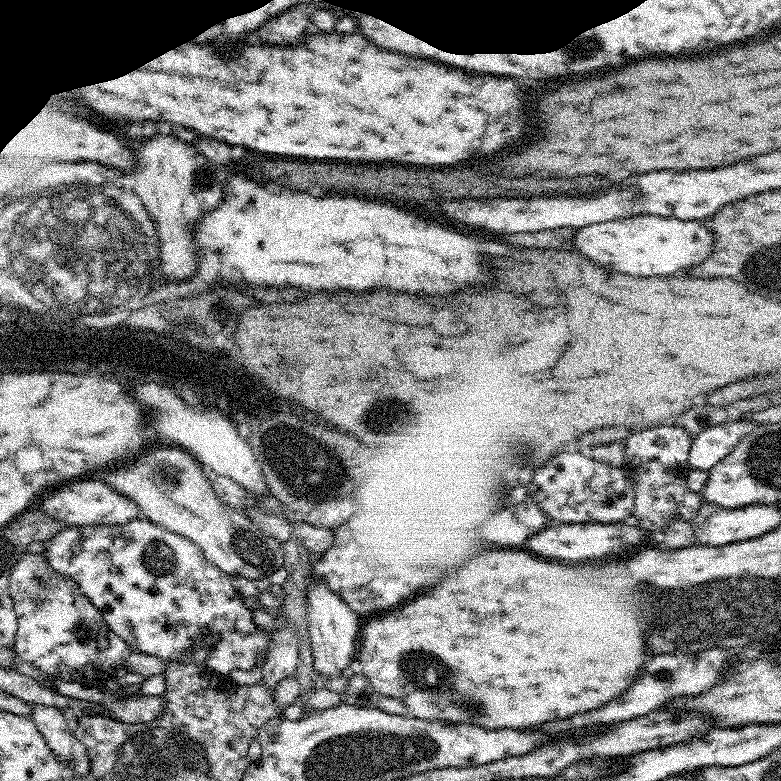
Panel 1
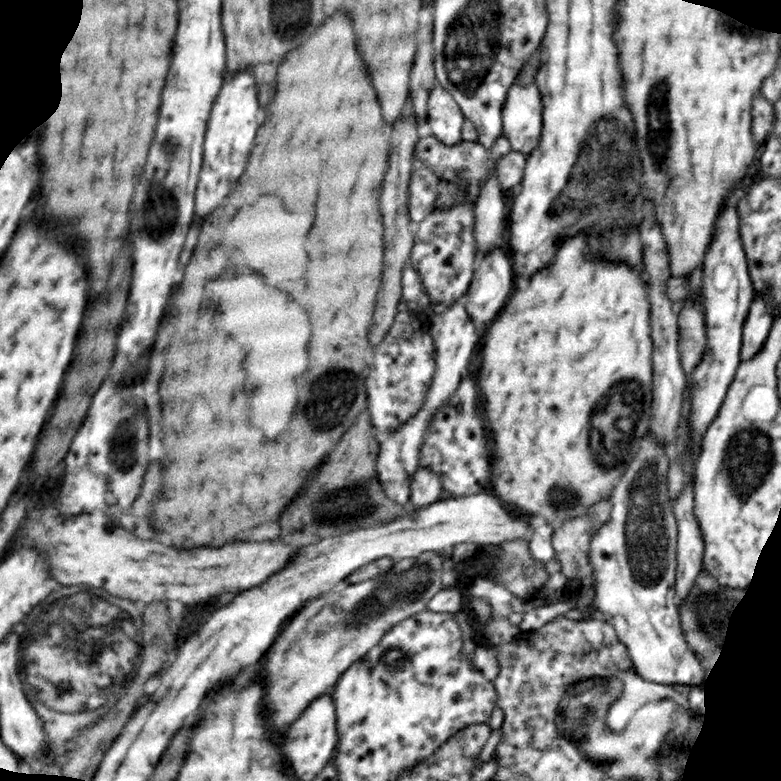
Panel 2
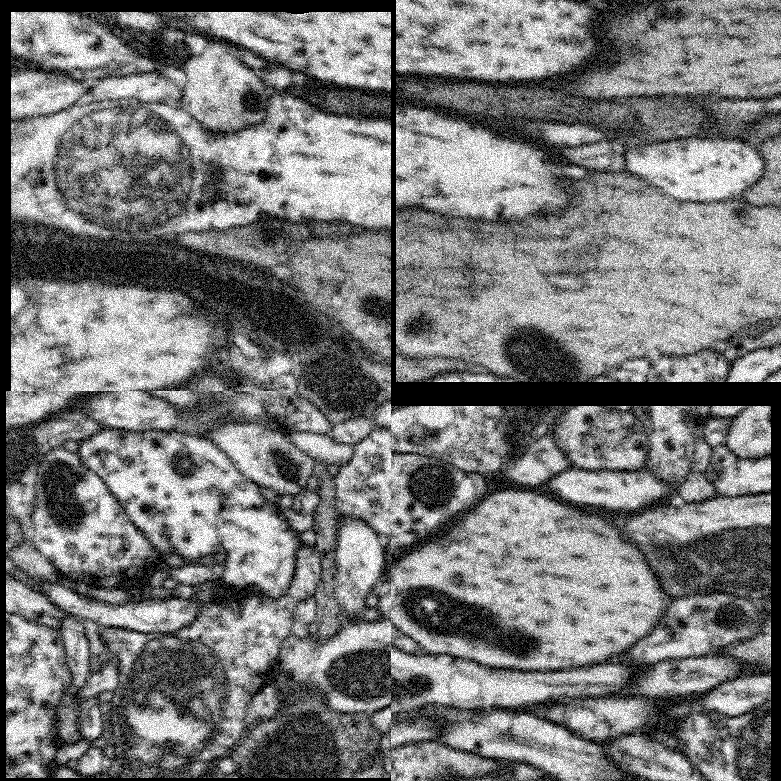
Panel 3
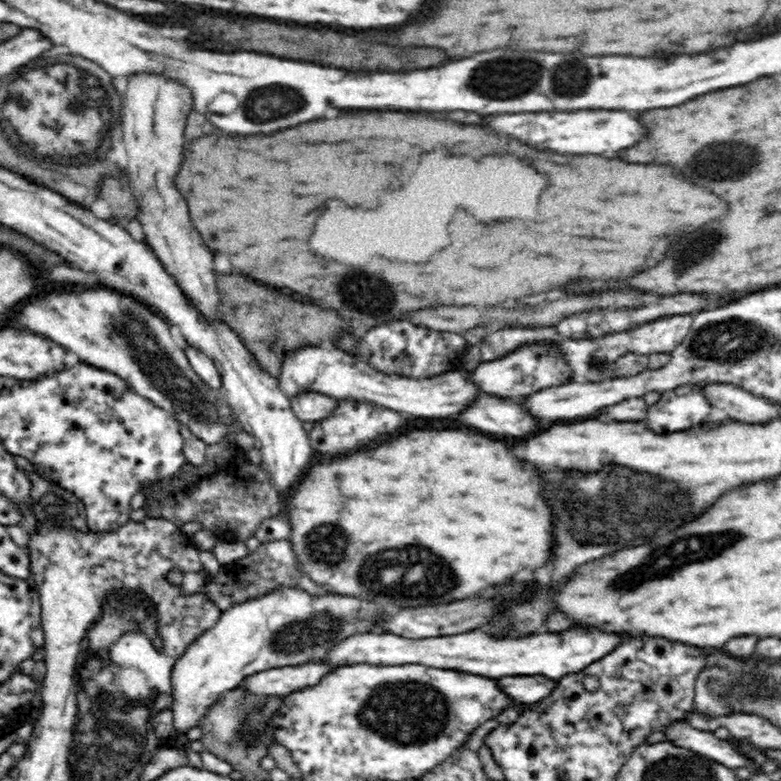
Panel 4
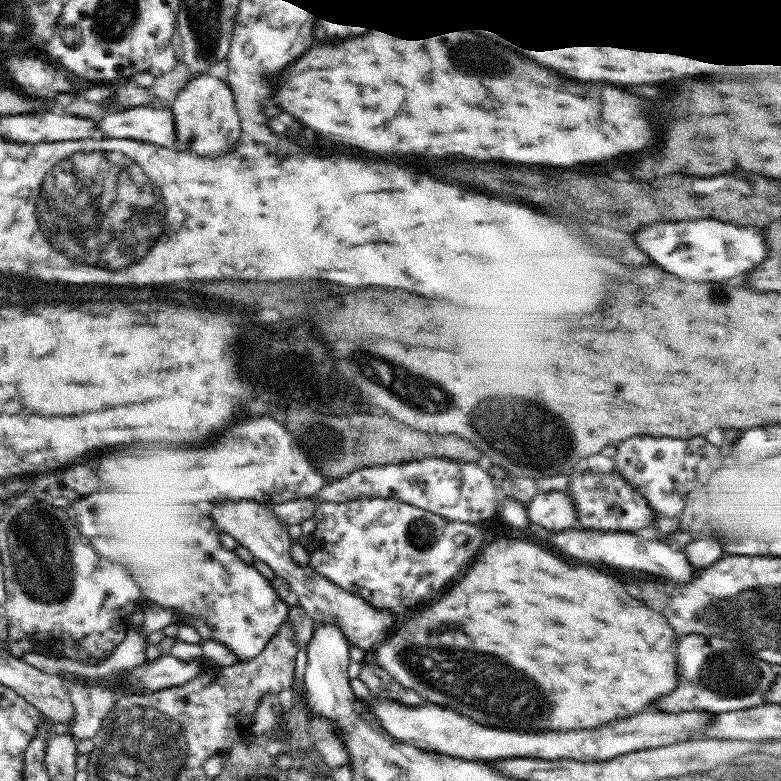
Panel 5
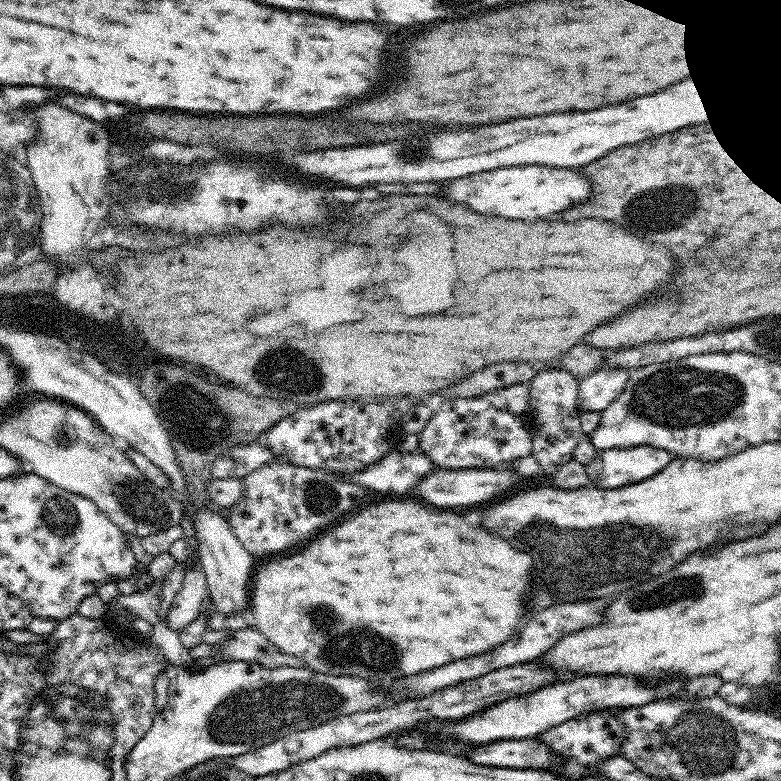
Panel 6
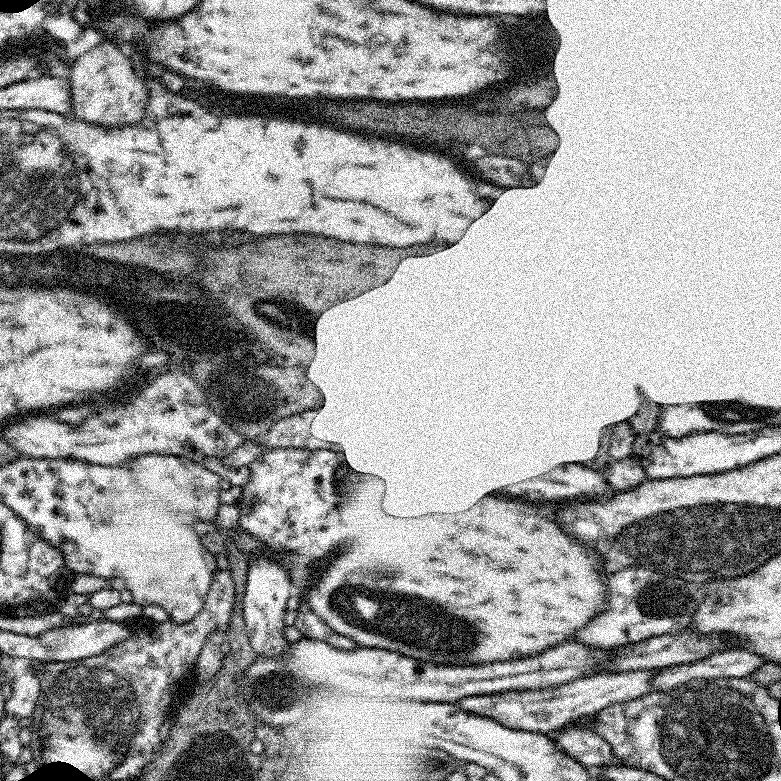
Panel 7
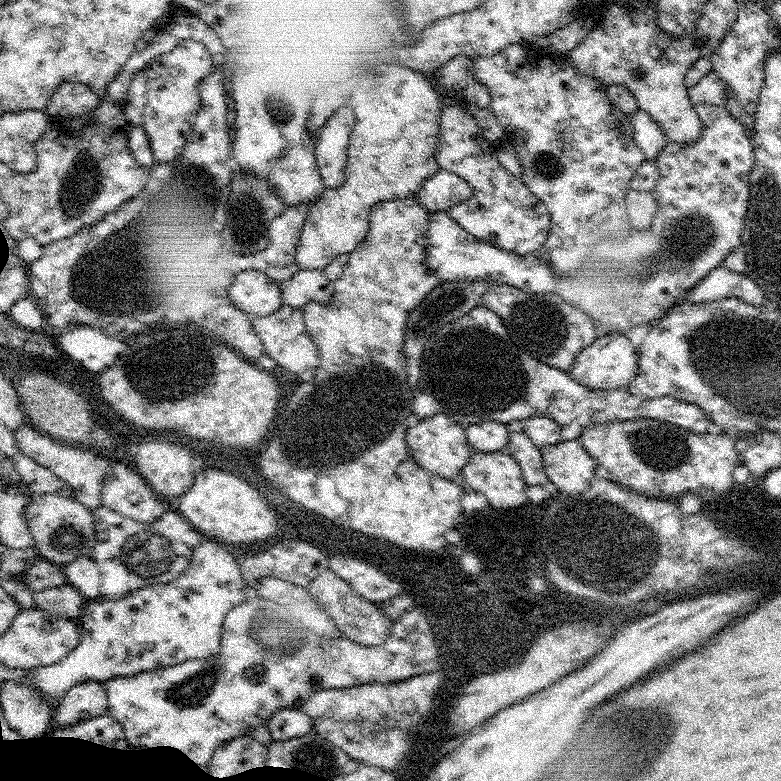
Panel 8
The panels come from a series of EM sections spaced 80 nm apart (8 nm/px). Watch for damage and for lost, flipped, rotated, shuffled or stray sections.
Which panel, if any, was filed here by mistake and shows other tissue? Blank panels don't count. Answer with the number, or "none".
8

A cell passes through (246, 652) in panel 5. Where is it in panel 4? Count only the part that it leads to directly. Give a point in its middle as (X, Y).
(84, 430)

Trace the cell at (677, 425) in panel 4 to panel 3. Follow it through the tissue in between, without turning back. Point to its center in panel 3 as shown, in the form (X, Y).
(734, 477)

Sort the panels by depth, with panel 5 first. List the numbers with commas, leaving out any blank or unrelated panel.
5, 7, 3, 1, 6, 2, 4

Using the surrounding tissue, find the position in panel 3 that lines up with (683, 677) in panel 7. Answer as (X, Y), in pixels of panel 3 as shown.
(757, 697)

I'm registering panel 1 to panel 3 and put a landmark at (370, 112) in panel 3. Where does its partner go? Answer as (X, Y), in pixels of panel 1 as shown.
(323, 185)

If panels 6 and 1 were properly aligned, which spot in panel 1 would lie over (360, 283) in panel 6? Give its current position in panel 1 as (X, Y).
(466, 332)

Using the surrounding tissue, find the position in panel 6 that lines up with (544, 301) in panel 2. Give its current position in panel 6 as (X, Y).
(446, 543)

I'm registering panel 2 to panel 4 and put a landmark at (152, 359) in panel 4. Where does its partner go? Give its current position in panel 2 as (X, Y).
(339, 624)

